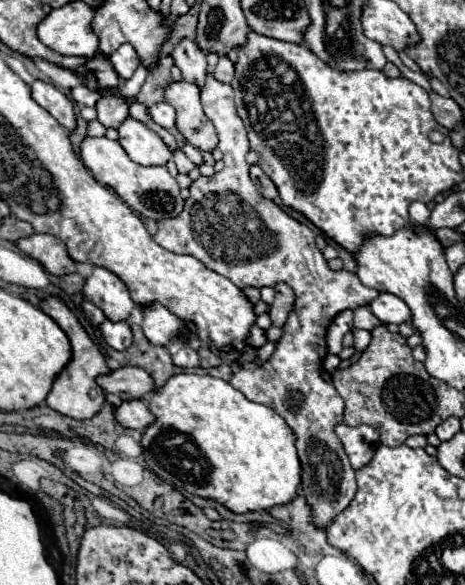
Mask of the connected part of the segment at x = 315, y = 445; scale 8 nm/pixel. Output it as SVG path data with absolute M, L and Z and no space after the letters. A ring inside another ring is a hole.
M208 53L208 77L200 89L200 97L204 113L218 131L218 149L224 153L224 169L214 177L200 177L192 183L190 199L186 201L182 215L178 215L178 219L158 221L154 241L172 253L192 255L198 261L204 261L208 269L228 277L240 289L274 287L280 281L294 289L296 303L274 355L258 367L240 369L234 373L230 383L250 401L274 409L292 427L302 463L300 493L314 511L314 523L326 527L356 495L354 469L350 467L344 447L334 433L336 425L342 423L344 401L320 375L322 361L326 357L326 329L338 313L364 307L380 293L362 285L350 271L332 271L322 251L316 247L312 229L290 217L274 201L264 199L252 185L246 163L246 153L250 151L246 129L236 113L232 87L214 77L216 63L218 53ZM256 219L262 221L272 235L272 243L268 243L262 253L258 253Z

